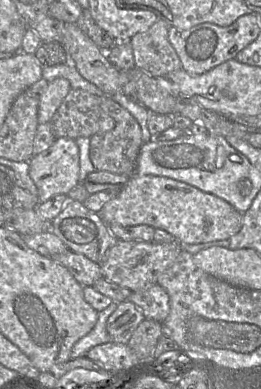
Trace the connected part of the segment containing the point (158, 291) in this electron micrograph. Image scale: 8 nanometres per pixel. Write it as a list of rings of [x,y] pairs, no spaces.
[[[158,283],[146,289],[132,291],[128,300],[142,311],[146,319],[163,323],[170,313],[170,297]]]

